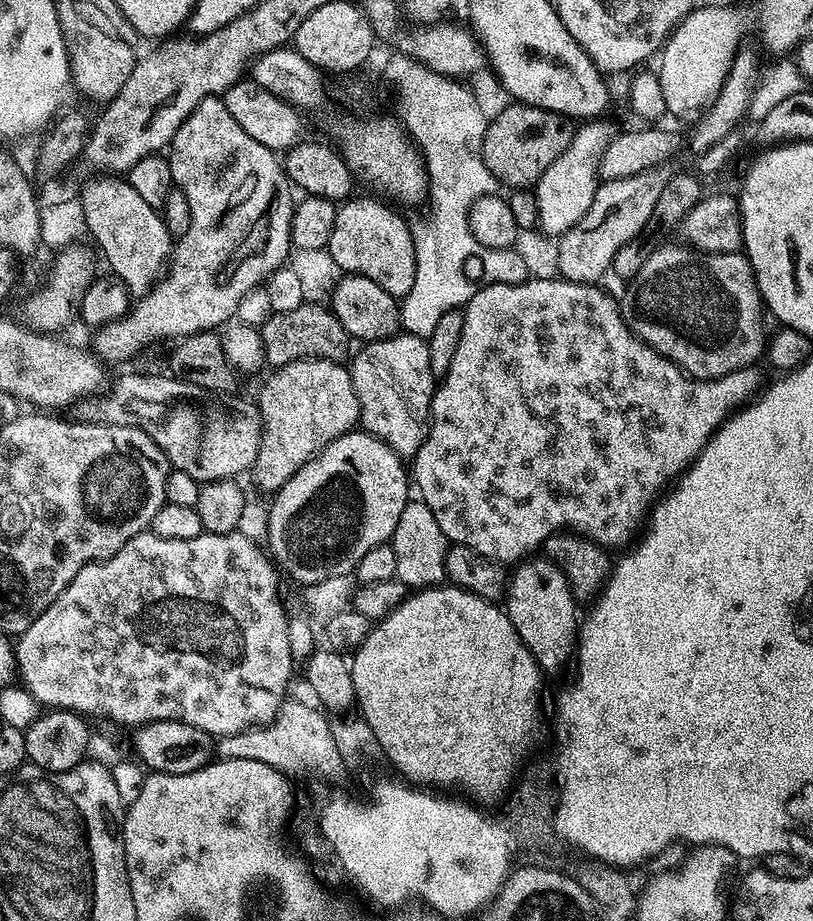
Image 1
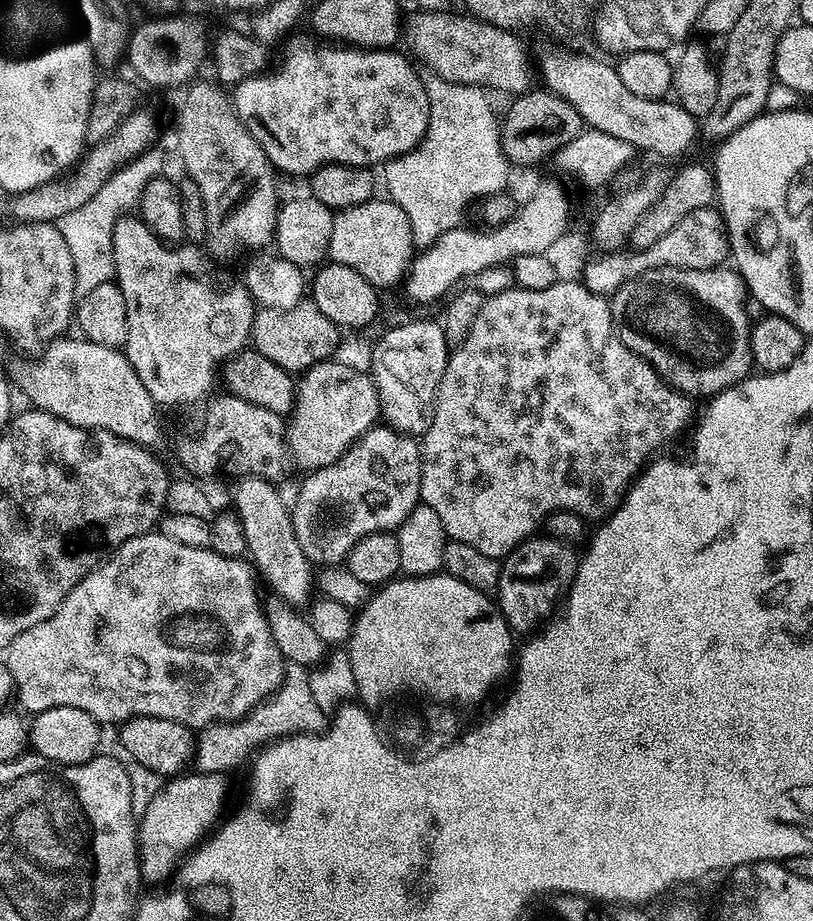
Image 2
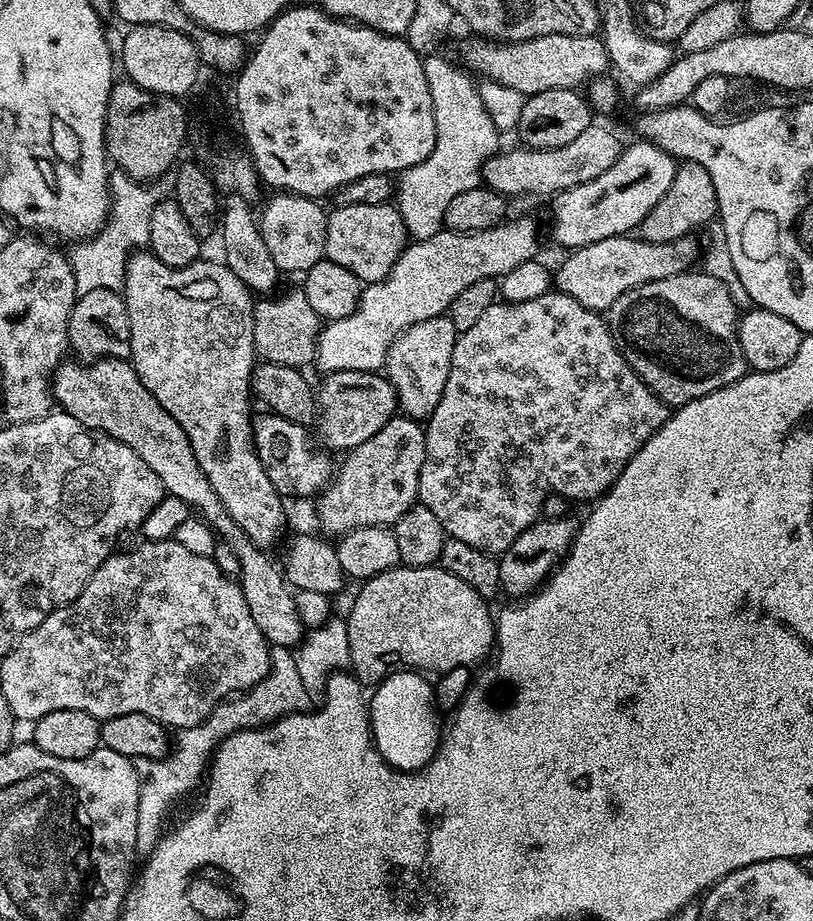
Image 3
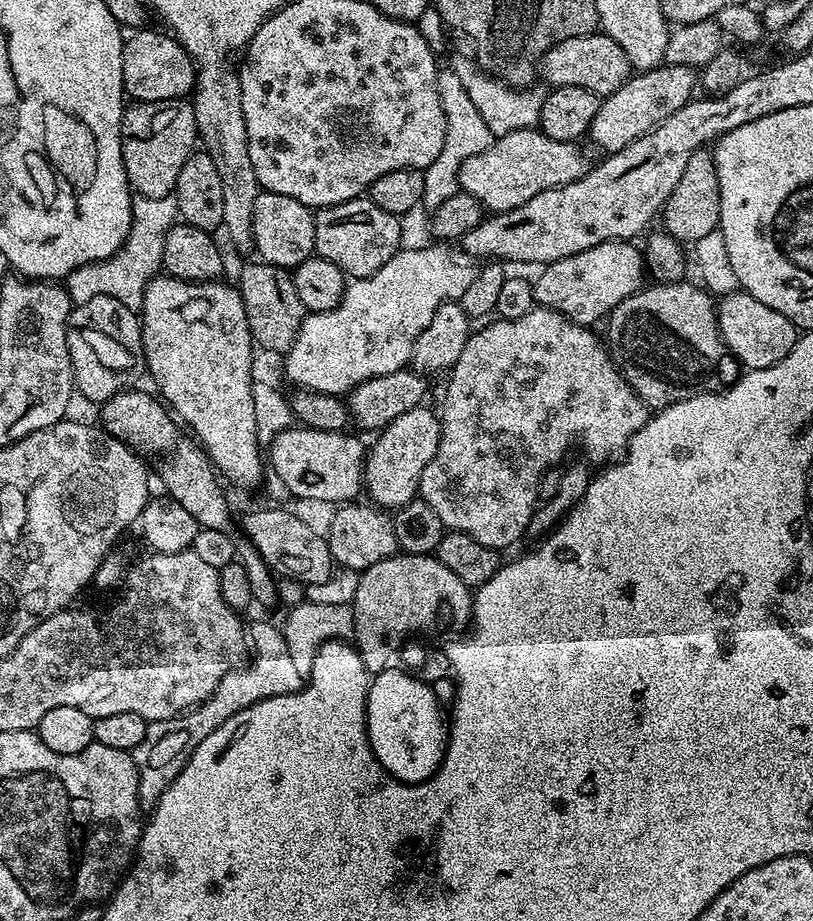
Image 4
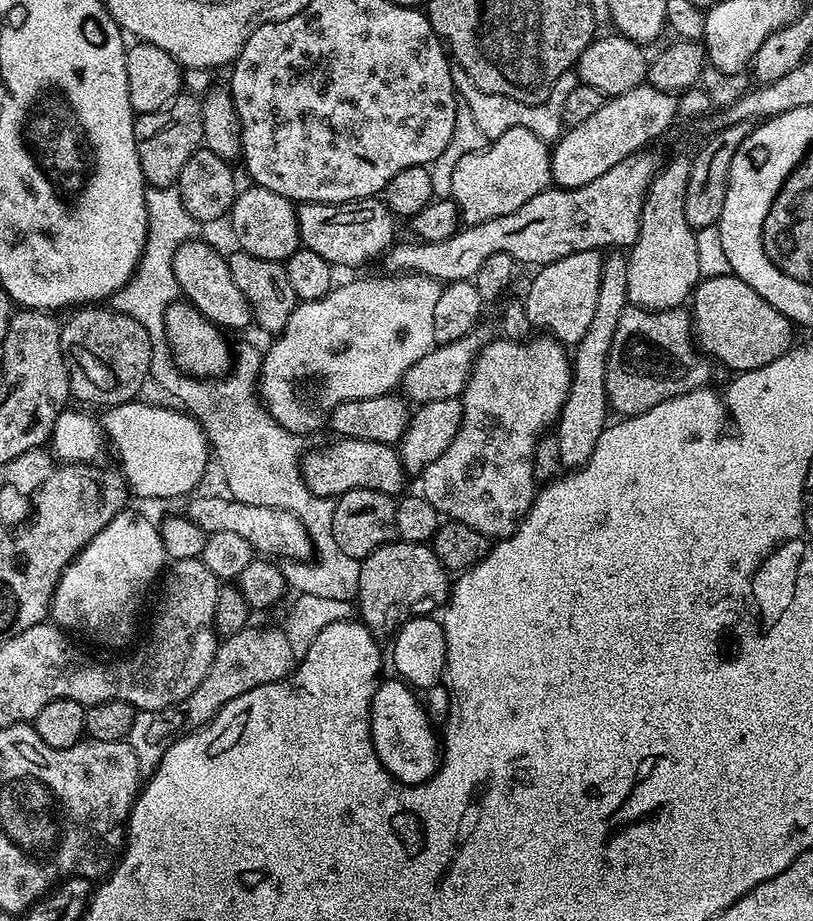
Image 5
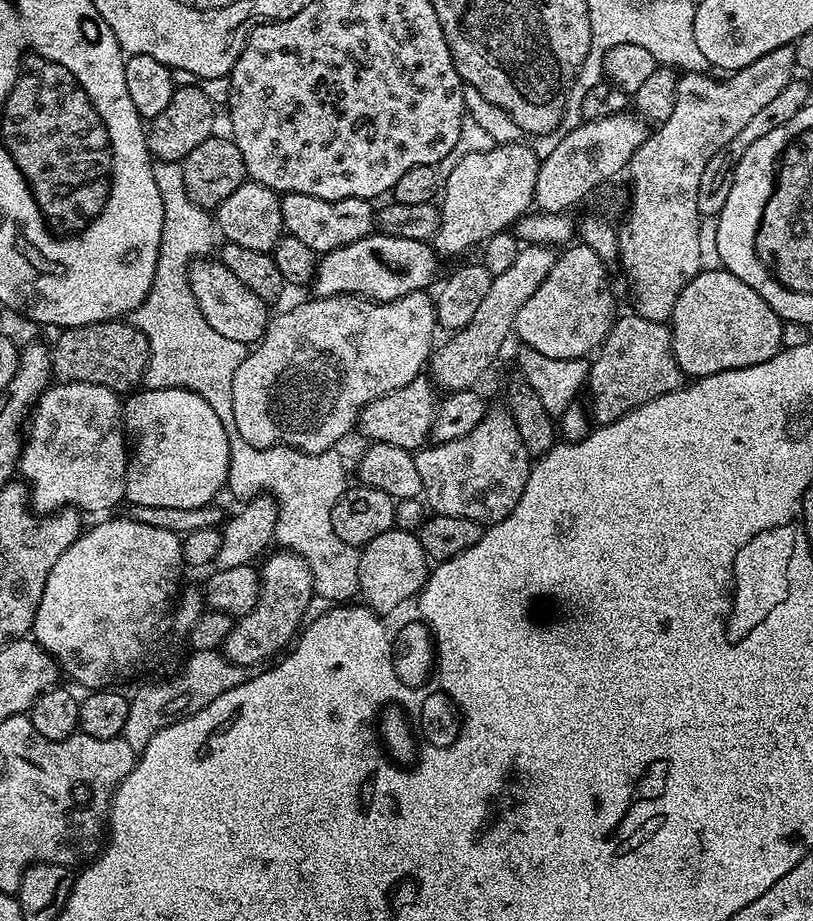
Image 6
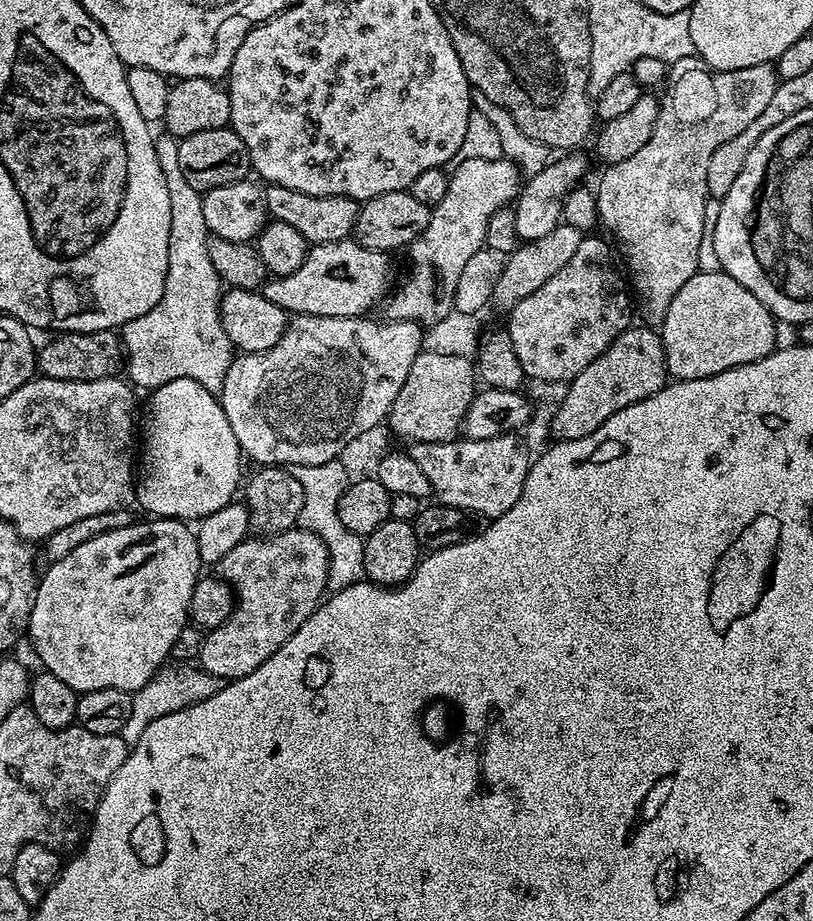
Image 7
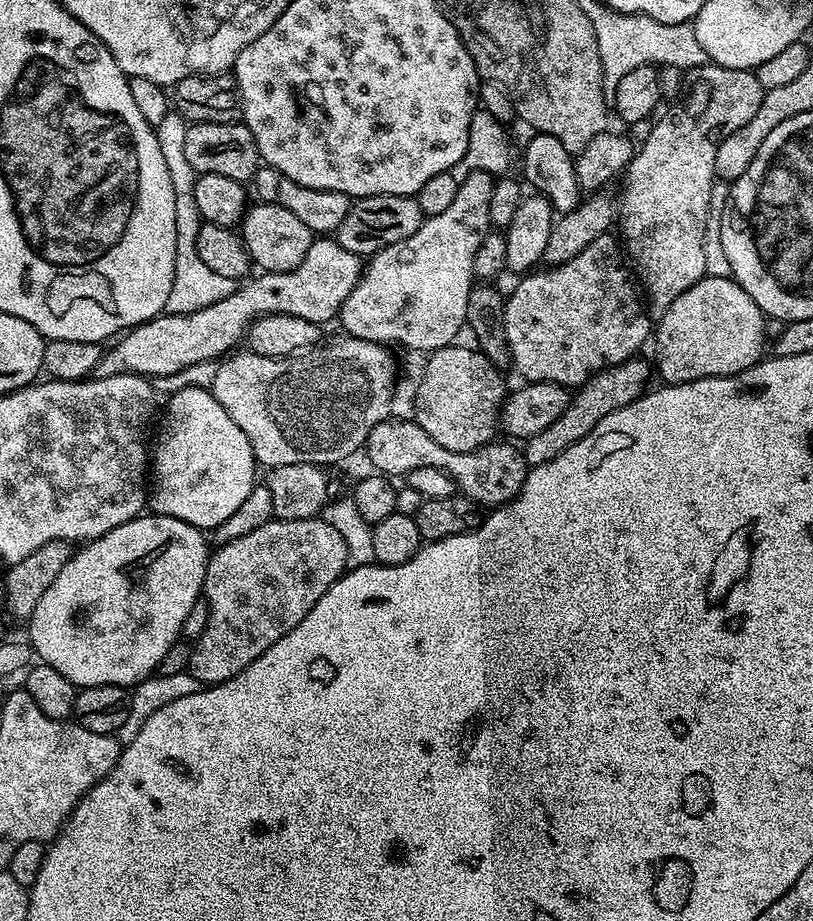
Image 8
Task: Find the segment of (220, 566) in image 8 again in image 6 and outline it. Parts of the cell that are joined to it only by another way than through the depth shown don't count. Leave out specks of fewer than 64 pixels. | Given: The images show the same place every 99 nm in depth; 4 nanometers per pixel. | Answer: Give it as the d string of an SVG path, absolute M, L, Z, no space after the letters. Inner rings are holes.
M287 550L274 552L258 568L261 592L257 605L248 614L235 621L222 647L227 660L247 669L253 666L252 664L263 665L268 662L263 660L270 659L275 652L283 653L297 639L306 620L307 604L314 595L310 566L306 566L304 559L296 552Z

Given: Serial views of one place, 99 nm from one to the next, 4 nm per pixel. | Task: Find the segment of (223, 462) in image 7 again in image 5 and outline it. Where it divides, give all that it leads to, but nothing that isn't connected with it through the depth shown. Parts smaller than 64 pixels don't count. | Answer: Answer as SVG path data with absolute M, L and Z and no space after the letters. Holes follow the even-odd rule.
M140 398L128 400L124 404L105 407L102 414L105 437L116 447L116 456L120 459L119 471L124 477L128 491L133 497L141 496L144 500L172 500L175 496L187 497L195 493L204 471L210 464L210 445L208 435L195 416L179 407L163 408L160 404L143 404ZM176 428L180 428L180 441L175 444ZM153 440L156 445L148 452L148 443ZM188 492L188 493L187 493Z

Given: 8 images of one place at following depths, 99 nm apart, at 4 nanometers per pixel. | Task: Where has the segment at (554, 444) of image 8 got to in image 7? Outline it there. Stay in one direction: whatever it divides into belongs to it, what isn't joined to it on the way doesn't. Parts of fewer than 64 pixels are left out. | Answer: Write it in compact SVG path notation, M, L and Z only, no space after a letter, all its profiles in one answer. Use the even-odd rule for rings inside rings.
M630 326L622 334L618 334L618 338L614 338L614 342L602 354L598 354L598 358L594 358L594 362L590 362L590 366L586 366L586 370L582 370L582 374L578 374L573 380L567 381L564 397L560 400L560 405L556 408L556 413L552 416L552 440L559 442L561 440L577 440L578 438L586 438L590 434L594 434L594 430L598 430L598 426L602 426L602 422L606 422L610 418L614 418L614 414L618 414L622 410L626 410L626 406L630 406L634 402L642 402L646 398L650 398L654 394L658 394L658 390L662 390L665 384L669 383L668 367L664 361L664 343L660 341L659 331L653 330L648 326Z

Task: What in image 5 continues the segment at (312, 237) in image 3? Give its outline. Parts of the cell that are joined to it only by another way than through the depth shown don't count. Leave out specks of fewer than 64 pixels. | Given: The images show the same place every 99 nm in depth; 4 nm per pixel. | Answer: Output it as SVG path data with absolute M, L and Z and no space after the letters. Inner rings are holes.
M248 186L245 192L244 189L237 191L230 213L232 236L236 239L235 247L246 254L254 254L254 258L288 261L302 246L296 209L297 205L293 201L282 194L274 194L274 190Z

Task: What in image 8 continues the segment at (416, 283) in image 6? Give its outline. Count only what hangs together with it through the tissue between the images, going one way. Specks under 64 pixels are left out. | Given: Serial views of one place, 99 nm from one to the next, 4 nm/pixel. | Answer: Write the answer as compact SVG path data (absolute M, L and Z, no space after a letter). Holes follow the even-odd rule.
M316 238L313 239L310 250L306 250L306 258L302 258L302 262L298 262L294 270L261 271L256 275L237 286L234 294L222 298L222 302L214 302L214 306L206 306L202 310L181 316L157 314L146 324L129 327L117 339L121 340L112 349L108 348L103 353L96 366L95 379L117 376L123 372L151 377L153 375L151 366L140 364L140 356L149 356L152 360L158 359L167 348L175 346L175 336L192 348L178 353L173 358L172 364L165 366L163 373L165 377L178 374L184 368L195 364L219 361L237 347L235 344L239 340L241 343L247 337L248 327L259 316L290 314L294 318L306 318L311 324L324 326L327 320L335 321L339 317L340 307L346 302L346 298L350 298L350 292L354 290L362 275L362 260L350 250L343 248L335 238Z

